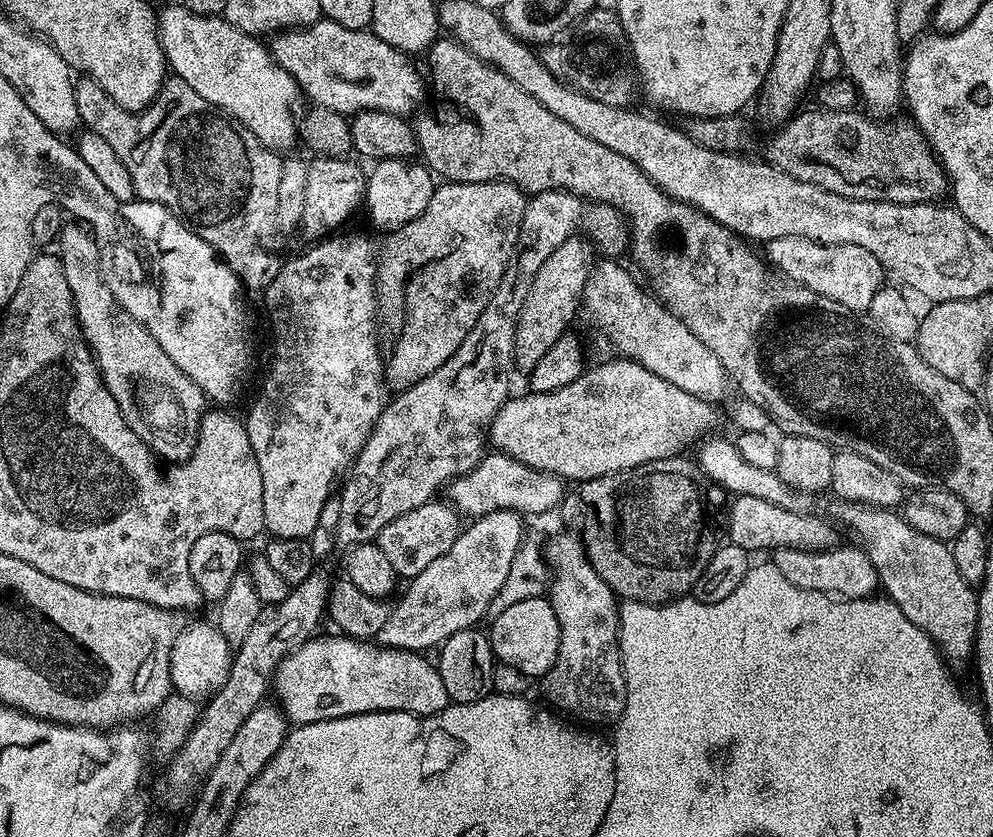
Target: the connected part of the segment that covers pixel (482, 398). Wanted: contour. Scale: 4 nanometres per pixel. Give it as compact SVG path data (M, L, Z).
M551 188L549 192L537 192L529 199L528 209L520 227L520 242L516 254L508 263L506 274L502 274L498 290L490 298L486 310L482 310L478 322L474 322L474 326L466 334L462 346L458 346L458 350L454 350L451 358L442 362L442 366L438 366L434 374L393 395L385 403L370 438L352 461L350 471L343 481L344 489L338 492L340 509L336 539L341 545L351 546L375 541L382 526L390 526L394 518L402 518L402 514L418 510L418 506L429 503L435 497L432 495L439 488L440 491L447 489L453 480L466 475L467 472L473 472L480 465L480 461L486 455L486 433L491 429L492 420L498 414L498 410L510 396L508 375L511 374L512 368L514 369L516 327L520 322L522 310L530 298L542 264L546 262L546 258L550 258L550 254L554 254L554 250L558 250L558 246L562 246L562 242L569 240L581 227L585 211L585 201L573 192Z

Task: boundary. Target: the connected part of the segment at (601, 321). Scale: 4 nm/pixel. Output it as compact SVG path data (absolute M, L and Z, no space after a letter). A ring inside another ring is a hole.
M606 262L595 269L588 277L588 284L584 288L583 307L588 308L592 315L592 320L604 331L604 336L617 348L621 357L638 362L646 366L658 378L678 386L678 390L686 390L686 394L694 394L700 400L710 400L720 402L720 399L727 394L730 389L730 377L728 371L718 362L718 354L706 346L687 328L672 311L665 308L659 299L651 291L644 292L644 288L623 268L620 262Z

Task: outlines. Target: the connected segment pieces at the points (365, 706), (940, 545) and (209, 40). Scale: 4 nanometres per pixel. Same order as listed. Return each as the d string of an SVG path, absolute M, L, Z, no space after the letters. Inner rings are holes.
M317 634L308 640L300 648L294 649L290 655L283 660L276 668L274 677L274 696L278 701L278 707L285 717L293 725L309 724L310 722L322 722L323 720L333 720L334 718L342 718L343 716L357 716L358 714L366 714L367 712L409 712L415 716L434 716L437 712L447 708L450 701L446 694L446 686L442 686L442 674L437 665L431 664L427 655L419 652L407 652L406 650L398 650L397 648L385 648L375 642L366 640L354 640L351 636L343 634L331 634L332 636L323 636Z
M833 503L831 519L841 529L849 528L857 536L859 547L863 549L873 566L876 567L876 579L881 589L885 588L887 599L892 600L914 626L918 626L939 647L940 655L945 661L964 660L973 655L976 642L976 609L977 593L973 585L967 584L958 574L958 566L954 563L954 554L945 541L930 538L930 534L922 534L914 530L899 511L891 508L870 508L867 504Z
M180 2L169 8L159 9L158 27L164 58L168 61L169 69L175 76L182 78L182 82L189 84L196 93L202 94L206 102L235 120L241 128L250 130L254 138L258 138L258 142L262 142L267 148L281 150L280 148L288 148L292 143L297 143L298 112L295 112L295 108L296 96L301 95L300 88L292 75L282 70L282 66L273 60L271 51L265 45L264 48L260 45L263 43L257 37L234 26L223 15L194 14Z

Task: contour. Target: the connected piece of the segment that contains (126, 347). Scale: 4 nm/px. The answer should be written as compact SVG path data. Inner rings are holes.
M68 222L60 232L58 255L66 270L66 284L76 302L76 316L80 319L80 328L84 331L84 340L92 349L92 358L100 370L106 390L118 402L118 410L124 415L124 421L142 438L157 457L165 456L168 462L183 462L194 454L196 442L200 438L200 421L206 415L206 397L193 380L186 378L178 366L174 366L170 354L158 346L156 339L140 324L124 311L112 296L109 281L104 274L104 264L100 260L100 248L96 237L83 223Z

